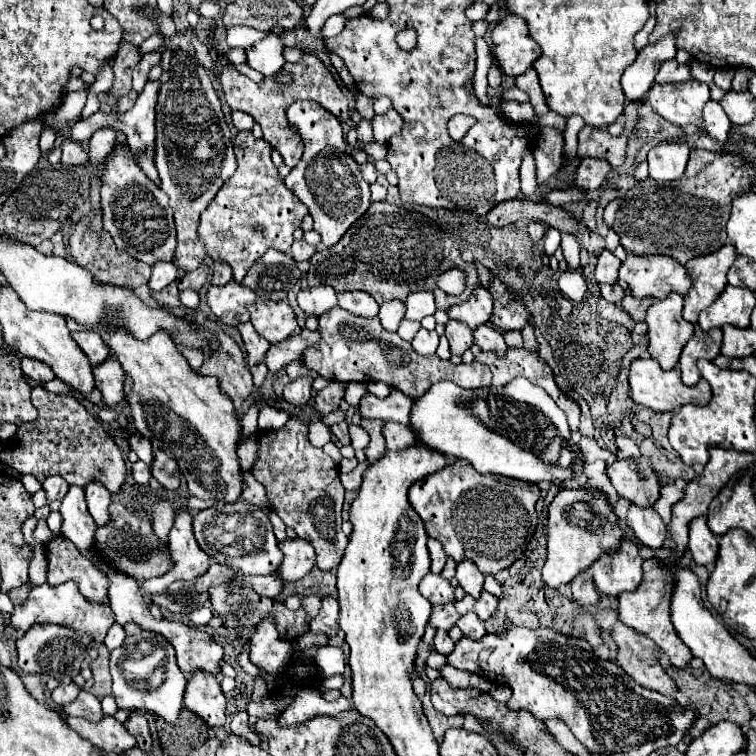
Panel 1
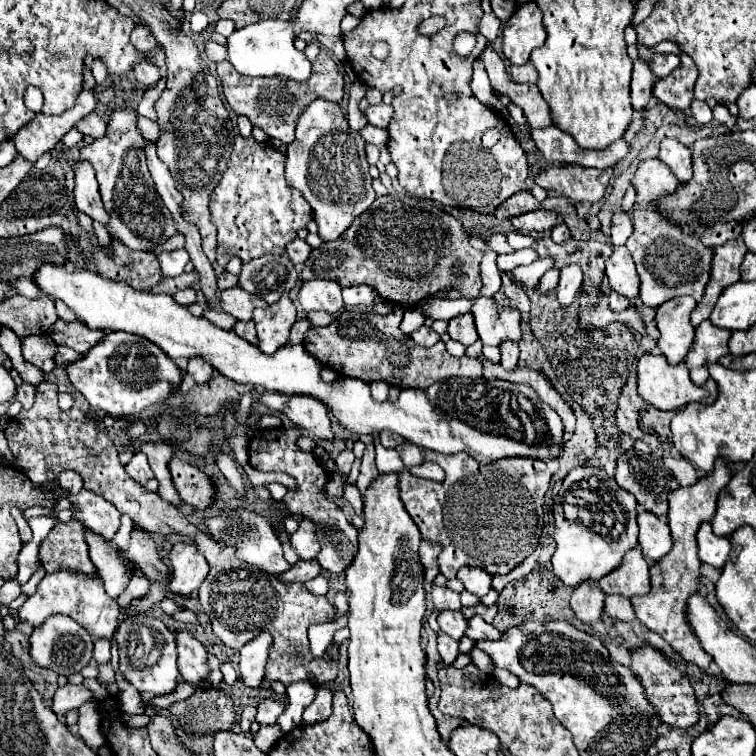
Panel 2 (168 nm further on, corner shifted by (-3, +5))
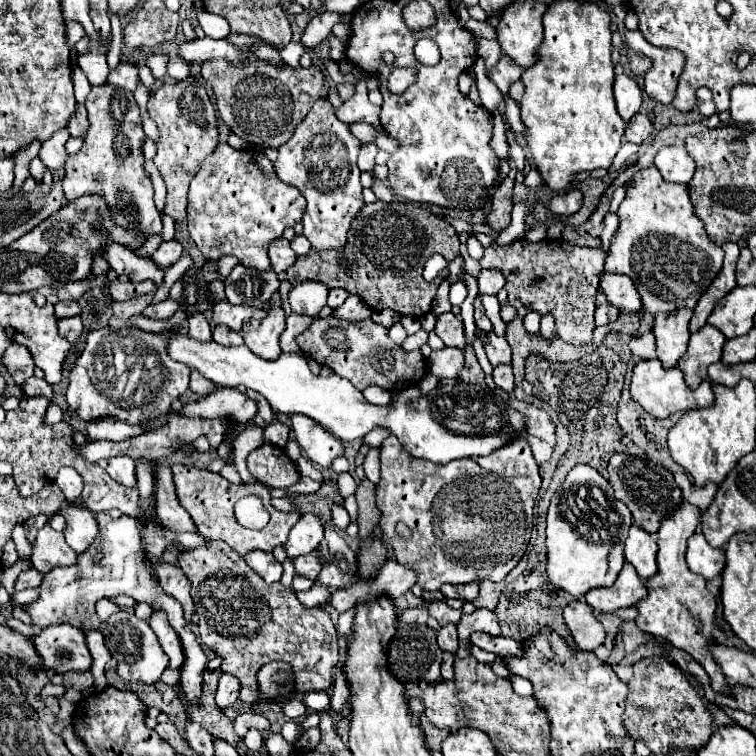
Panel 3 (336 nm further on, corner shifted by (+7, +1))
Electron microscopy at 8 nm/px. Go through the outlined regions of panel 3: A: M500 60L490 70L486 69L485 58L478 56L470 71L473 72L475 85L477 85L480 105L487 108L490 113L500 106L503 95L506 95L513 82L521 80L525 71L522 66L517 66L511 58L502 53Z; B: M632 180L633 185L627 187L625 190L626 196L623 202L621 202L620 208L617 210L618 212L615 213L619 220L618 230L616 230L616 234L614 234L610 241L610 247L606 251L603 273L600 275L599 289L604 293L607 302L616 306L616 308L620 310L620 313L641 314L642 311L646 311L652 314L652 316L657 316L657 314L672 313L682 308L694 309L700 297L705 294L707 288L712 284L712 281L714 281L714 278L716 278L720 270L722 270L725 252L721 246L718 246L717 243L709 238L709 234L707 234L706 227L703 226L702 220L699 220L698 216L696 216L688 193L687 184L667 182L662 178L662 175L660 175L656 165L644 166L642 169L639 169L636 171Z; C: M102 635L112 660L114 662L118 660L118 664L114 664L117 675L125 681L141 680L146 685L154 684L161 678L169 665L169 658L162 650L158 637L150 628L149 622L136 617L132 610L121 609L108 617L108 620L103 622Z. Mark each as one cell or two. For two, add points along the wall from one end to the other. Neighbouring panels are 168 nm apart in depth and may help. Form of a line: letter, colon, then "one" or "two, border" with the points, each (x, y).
A: two, border (487, 70), (486, 76), (502, 95)
B: two, border (603, 273), (616, 272), (627, 275), (641, 298), (643, 310)
C: one

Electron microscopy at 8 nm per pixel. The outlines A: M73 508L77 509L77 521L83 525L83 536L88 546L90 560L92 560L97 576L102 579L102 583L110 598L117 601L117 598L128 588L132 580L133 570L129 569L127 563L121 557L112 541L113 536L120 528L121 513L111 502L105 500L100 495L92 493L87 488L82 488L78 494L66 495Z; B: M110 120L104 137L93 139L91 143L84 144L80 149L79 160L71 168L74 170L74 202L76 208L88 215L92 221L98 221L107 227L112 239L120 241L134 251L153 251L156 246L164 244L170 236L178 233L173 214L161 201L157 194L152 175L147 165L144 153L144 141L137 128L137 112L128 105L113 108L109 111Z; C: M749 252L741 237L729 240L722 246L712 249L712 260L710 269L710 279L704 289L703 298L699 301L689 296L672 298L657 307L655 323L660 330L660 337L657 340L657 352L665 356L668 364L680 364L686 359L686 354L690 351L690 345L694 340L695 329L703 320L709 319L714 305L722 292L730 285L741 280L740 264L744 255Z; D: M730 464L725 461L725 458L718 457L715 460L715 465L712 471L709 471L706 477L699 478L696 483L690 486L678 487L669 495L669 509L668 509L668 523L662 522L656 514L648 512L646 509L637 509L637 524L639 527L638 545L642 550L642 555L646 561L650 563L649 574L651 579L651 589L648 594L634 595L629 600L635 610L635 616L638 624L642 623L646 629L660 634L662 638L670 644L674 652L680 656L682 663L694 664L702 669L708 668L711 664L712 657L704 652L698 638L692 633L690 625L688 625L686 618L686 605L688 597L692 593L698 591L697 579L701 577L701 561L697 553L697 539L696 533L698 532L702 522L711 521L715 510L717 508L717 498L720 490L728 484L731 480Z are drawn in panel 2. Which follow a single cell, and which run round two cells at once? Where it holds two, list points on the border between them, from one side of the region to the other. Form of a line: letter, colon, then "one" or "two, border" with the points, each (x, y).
A: two, border (84, 528), (88, 528), (110, 541)
B: two, border (80, 161), (86, 160), (92, 166), (102, 205), (108, 212), (107, 226)
C: two, border (697, 301), (689, 314), (689, 321), (694, 329)
D: two, border (668, 523), (672, 545), (658, 560), (650, 564)

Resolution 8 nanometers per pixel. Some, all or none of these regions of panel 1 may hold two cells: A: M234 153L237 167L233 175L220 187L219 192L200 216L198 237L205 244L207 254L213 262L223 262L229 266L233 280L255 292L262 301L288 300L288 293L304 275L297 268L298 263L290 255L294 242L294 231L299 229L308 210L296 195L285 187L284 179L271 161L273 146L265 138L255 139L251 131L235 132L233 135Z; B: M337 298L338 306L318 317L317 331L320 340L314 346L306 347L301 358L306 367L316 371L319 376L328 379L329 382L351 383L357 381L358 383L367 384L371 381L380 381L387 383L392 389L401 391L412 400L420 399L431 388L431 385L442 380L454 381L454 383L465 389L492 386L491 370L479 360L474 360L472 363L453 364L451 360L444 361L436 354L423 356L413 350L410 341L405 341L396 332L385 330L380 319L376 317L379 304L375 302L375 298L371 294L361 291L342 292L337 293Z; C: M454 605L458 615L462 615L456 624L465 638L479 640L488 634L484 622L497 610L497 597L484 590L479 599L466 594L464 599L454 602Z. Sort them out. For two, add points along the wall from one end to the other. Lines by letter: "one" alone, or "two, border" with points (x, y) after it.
A: two, border (289, 254), (269, 248), (246, 271), (242, 282)
B: two, border (338, 306), (361, 316), (375, 317)
C: two, border (462, 615), (471, 610), (483, 622)

